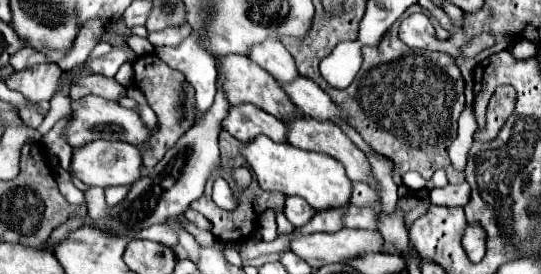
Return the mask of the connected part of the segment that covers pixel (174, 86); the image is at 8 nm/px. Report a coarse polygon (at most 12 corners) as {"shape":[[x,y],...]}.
{"shape":[[157,54],[133,62],[159,120],[143,152],[153,168],[191,126],[195,92]]}

